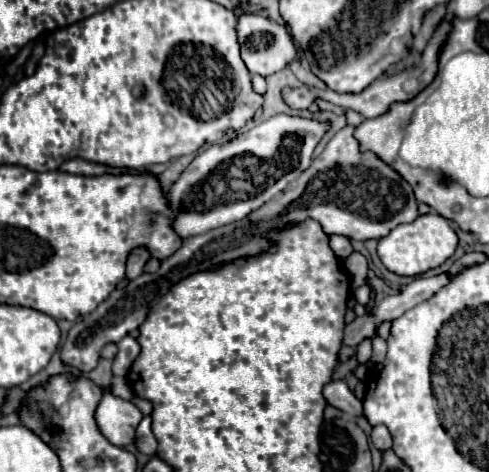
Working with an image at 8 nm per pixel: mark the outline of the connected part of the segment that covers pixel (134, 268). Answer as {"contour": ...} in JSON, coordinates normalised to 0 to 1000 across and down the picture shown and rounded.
{"contour":[[[276,525],[260,551],[260,589],[276,593],[284,581],[292,581],[292,564],[305,551],[305,534],[297,525]]]}

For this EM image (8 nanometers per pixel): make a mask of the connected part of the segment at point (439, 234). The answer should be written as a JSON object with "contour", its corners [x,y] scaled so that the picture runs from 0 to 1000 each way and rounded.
{"contour":[[[877,449],[869,458],[853,458],[836,475],[812,479],[808,487],[800,487],[800,496],[779,504],[771,538],[791,572],[816,585],[857,585],[881,568],[902,564],[914,547],[926,542],[930,525],[935,525],[935,496],[922,483],[922,475],[894,449]]]}

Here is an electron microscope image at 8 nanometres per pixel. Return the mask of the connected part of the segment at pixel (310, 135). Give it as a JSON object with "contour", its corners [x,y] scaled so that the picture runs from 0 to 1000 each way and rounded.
{"contour":[[[566,242],[538,263],[489,284],[460,305],[419,314],[346,403],[346,428],[362,453],[358,492],[374,504],[415,496],[456,475],[485,470],[579,407],[636,347],[636,326],[669,263],[611,246]]]}

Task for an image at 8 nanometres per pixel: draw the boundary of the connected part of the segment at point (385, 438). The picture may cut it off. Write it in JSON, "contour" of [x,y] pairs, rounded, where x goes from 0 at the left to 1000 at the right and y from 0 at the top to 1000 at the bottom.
{"contour":[[[775,898],[775,903],[763,907],[759,932],[763,932],[763,941],[767,941],[775,953],[800,949],[800,936],[804,936],[804,932],[800,932],[800,919],[796,919],[796,911],[791,911],[791,903],[783,903],[783,898]]]}

